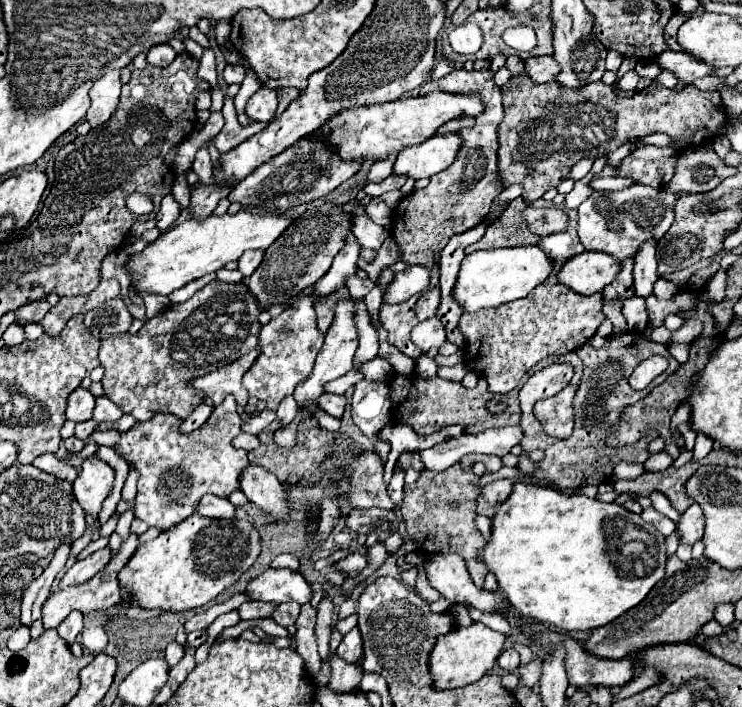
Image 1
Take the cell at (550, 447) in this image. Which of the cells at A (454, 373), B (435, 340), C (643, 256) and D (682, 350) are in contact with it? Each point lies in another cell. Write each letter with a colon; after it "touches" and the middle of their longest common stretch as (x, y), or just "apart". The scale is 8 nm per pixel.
A: apart
B: apart
C: apart
D: touches (673, 357)

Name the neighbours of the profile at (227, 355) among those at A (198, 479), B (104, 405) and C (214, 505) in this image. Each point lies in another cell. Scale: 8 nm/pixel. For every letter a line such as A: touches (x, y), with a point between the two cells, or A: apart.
A: touches (161, 413)
B: touches (116, 404)
C: apart

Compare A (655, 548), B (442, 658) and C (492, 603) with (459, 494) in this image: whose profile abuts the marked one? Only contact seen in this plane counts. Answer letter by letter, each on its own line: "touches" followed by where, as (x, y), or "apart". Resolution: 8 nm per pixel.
A: touches (482, 559)
B: apart
C: touches (462, 560)

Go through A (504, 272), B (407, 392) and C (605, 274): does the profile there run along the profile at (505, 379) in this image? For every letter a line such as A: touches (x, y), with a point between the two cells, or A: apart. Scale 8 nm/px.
A: touches (505, 303)
B: touches (486, 385)
C: touches (577, 291)

